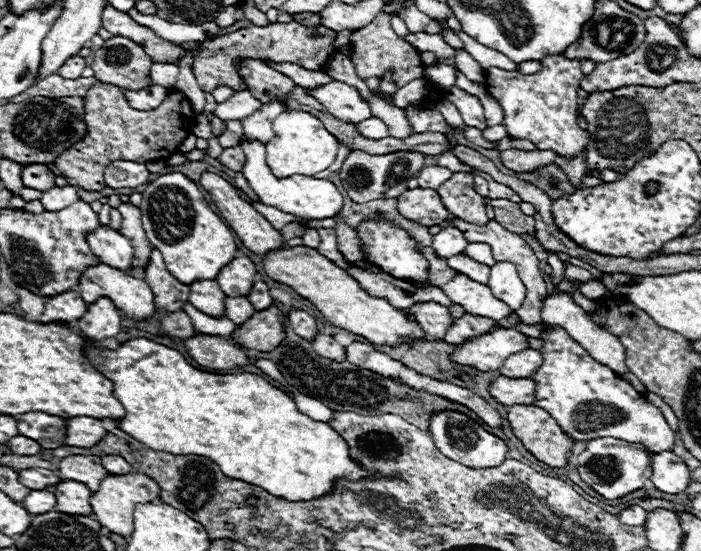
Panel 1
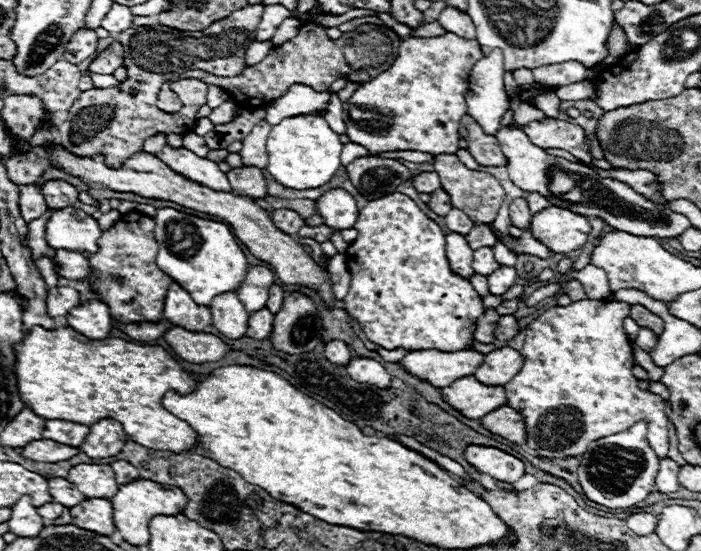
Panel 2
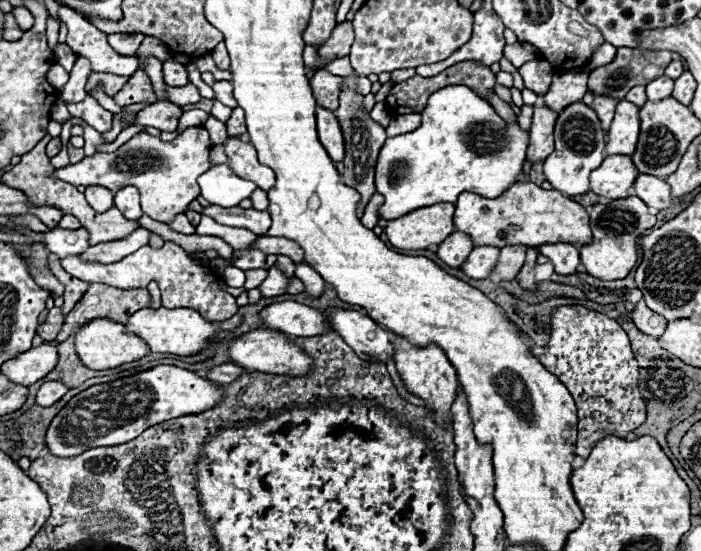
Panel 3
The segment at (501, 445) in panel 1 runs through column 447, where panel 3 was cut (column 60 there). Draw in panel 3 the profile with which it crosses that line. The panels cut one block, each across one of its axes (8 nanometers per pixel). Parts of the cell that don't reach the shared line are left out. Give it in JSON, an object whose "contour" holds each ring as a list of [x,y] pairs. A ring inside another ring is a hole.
{"contour":[[[168,364],[154,366],[134,376],[90,386],[88,390],[76,394],[52,420],[46,434],[46,446],[58,456],[76,456],[92,446],[114,446],[128,442],[142,434],[148,426],[154,426],[148,424],[154,414],[160,414],[160,422],[166,422],[184,414],[210,410],[216,402],[220,402],[220,398],[222,392],[218,386],[196,372]]]}

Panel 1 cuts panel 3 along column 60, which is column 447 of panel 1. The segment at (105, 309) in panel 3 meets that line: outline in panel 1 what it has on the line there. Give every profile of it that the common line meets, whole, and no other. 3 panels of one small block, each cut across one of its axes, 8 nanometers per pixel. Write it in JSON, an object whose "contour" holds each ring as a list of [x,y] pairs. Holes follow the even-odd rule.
{"contour":[[[464,314],[452,322],[452,326],[444,334],[444,340],[446,342],[462,342],[466,338],[486,334],[492,326],[496,326],[496,322],[492,322],[490,318],[476,318],[472,314]]]}

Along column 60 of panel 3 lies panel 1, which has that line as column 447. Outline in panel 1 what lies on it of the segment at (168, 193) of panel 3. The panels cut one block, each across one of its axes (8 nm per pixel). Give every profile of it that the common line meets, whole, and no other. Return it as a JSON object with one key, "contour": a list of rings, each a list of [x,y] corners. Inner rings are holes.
{"contour":[[[428,166],[428,168],[422,168],[422,172],[418,174],[418,184],[420,186],[432,186],[436,190],[436,186],[444,184],[450,176],[452,176],[452,172],[448,168]]]}

